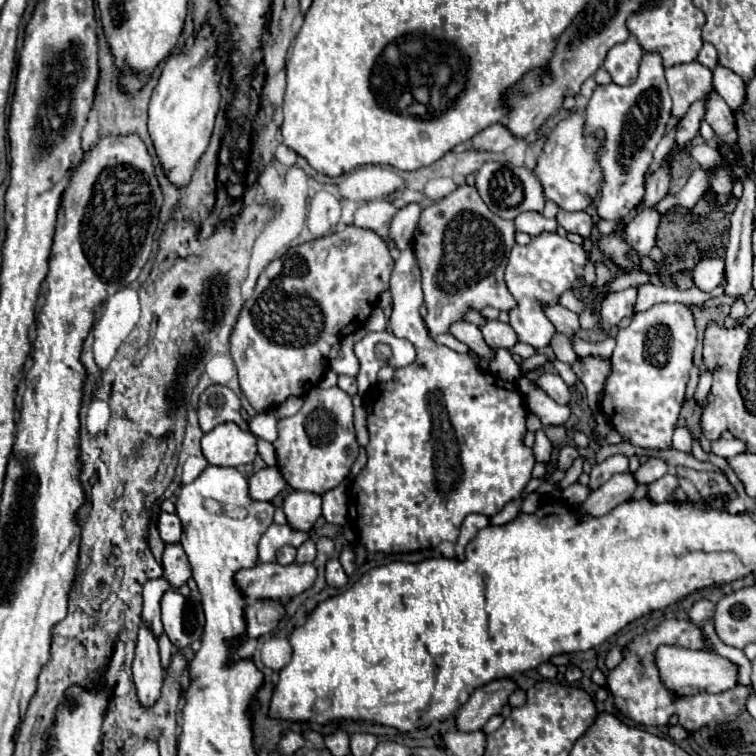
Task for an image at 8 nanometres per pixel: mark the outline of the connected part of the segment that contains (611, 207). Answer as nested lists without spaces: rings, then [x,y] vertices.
[[[644,52],[640,62],[640,74],[630,86],[596,86],[586,106],[586,132],[592,134],[598,128],[606,132],[606,154],[600,158],[604,170],[604,184],[600,200],[596,202],[598,216],[604,220],[616,220],[626,216],[644,198],[644,172],[652,162],[652,154],[664,136],[666,122],[670,118],[670,94],[664,78],[664,66],[658,52]]]

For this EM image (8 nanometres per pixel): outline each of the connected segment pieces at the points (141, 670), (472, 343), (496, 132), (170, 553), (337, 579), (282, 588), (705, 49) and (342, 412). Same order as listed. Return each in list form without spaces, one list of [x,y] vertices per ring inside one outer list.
[[[144,626],[138,632],[136,658],[134,658],[132,672],[134,672],[134,686],[136,686],[140,706],[144,706],[144,708],[154,706],[156,700],[160,698],[164,670],[160,666],[158,640]]]
[[[456,322],[456,324],[452,324],[450,334],[452,334],[454,338],[458,338],[460,342],[464,342],[468,348],[472,348],[472,350],[474,350],[478,356],[482,356],[484,360],[488,360],[488,362],[494,360],[494,350],[484,342],[480,328],[476,328],[474,324]]]
[[[492,124],[484,132],[470,140],[470,148],[476,152],[504,152],[516,142],[516,138],[504,128],[504,124]]]
[[[180,544],[166,546],[164,556],[162,556],[162,568],[164,568],[164,578],[170,582],[172,588],[180,588],[192,576],[186,552]]]
[[[336,558],[328,560],[328,564],[326,564],[326,582],[332,588],[342,588],[348,582],[348,576],[344,574],[344,570]]]
[[[260,562],[250,570],[240,570],[236,574],[236,584],[246,598],[286,600],[308,590],[316,576],[318,572],[314,564],[282,566],[276,562]]]
[[[704,44],[702,46],[702,50],[700,50],[700,54],[698,54],[698,62],[702,64],[702,66],[706,66],[706,68],[710,68],[710,70],[714,70],[714,66],[718,64],[718,60],[716,60],[716,48],[712,48],[712,44]]]
[[[312,388],[304,394],[304,406],[298,414],[278,422],[278,440],[274,442],[278,468],[294,490],[324,494],[342,484],[358,456],[358,440],[352,418],[352,398],[334,388]]]

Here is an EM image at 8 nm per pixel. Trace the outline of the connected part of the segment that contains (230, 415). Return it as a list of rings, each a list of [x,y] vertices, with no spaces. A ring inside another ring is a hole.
[[[208,386],[200,396],[198,420],[202,432],[210,432],[218,424],[234,422],[244,432],[250,432],[248,422],[240,414],[240,398],[228,386]]]

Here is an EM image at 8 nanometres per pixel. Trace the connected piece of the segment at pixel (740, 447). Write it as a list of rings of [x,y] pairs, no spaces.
[[[718,438],[712,442],[712,448],[710,448],[716,456],[722,456],[722,458],[732,458],[740,452],[746,452],[744,444],[740,440],[724,440],[724,438]]]

